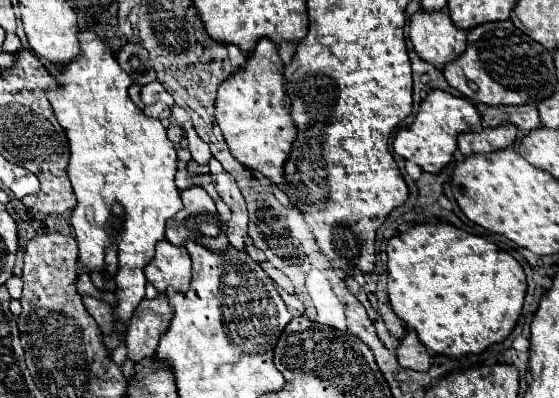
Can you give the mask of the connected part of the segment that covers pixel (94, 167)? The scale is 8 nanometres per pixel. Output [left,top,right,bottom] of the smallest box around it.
[48,31,182,351]

